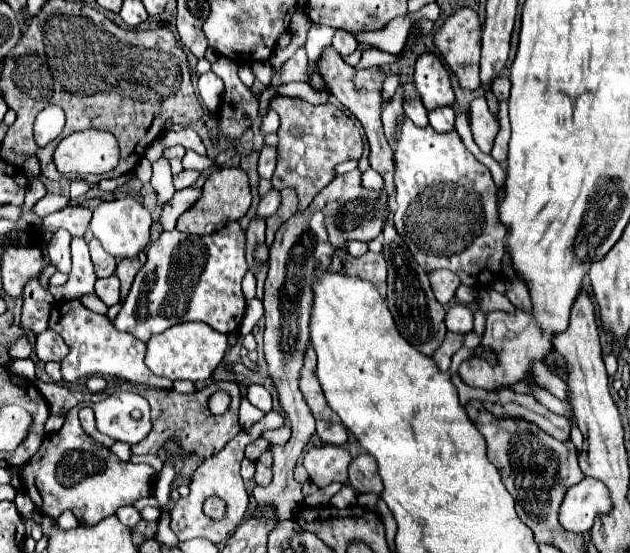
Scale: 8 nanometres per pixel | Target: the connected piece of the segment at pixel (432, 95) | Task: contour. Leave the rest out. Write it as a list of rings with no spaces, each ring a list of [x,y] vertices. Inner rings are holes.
[[[431,52],[421,54],[417,60],[415,86],[427,110],[451,106],[455,100],[449,72],[445,70],[443,62]]]

